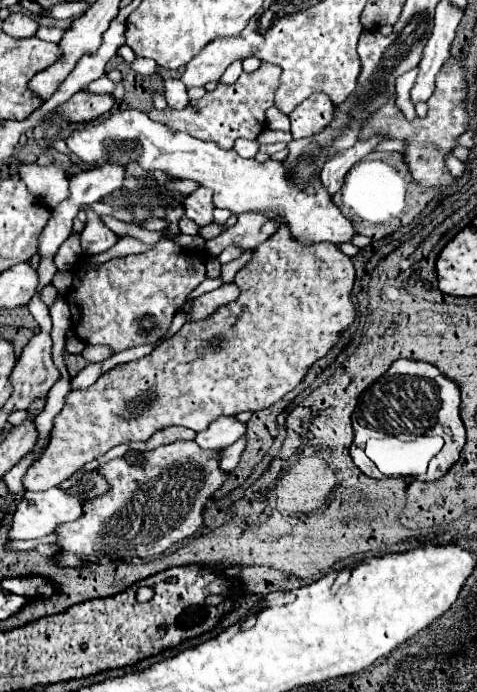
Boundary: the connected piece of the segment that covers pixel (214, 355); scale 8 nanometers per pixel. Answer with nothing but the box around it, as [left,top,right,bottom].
[22,227,356,491]

